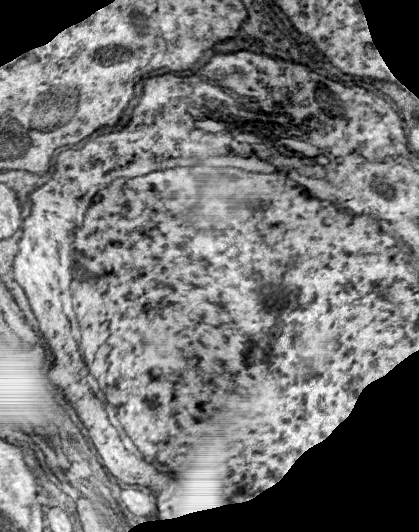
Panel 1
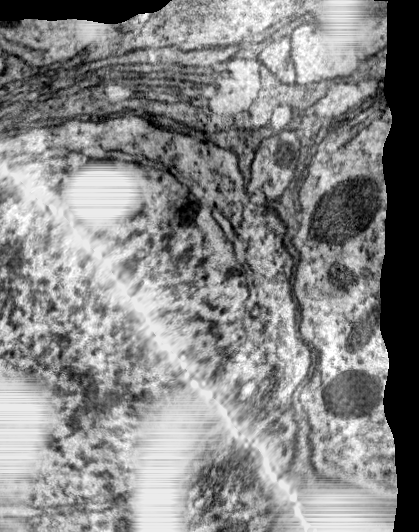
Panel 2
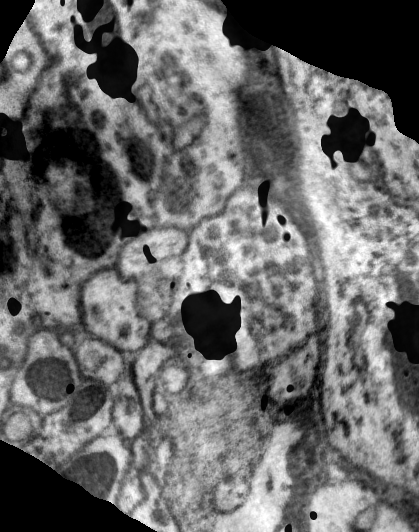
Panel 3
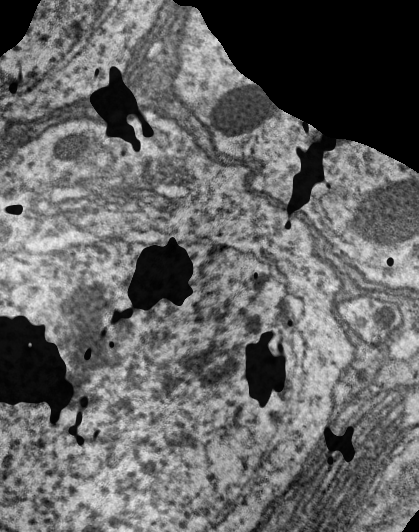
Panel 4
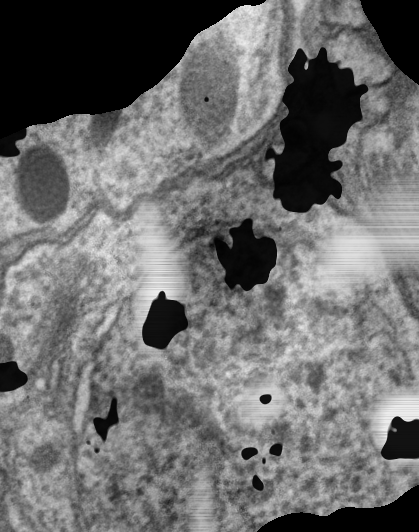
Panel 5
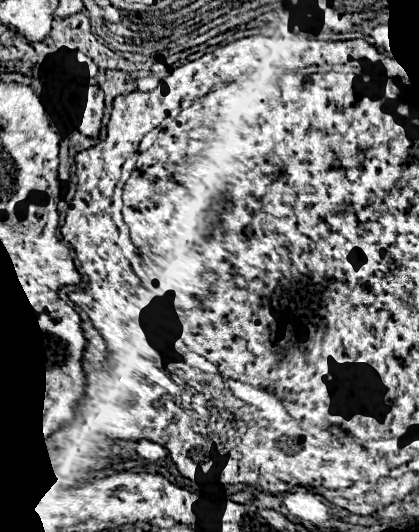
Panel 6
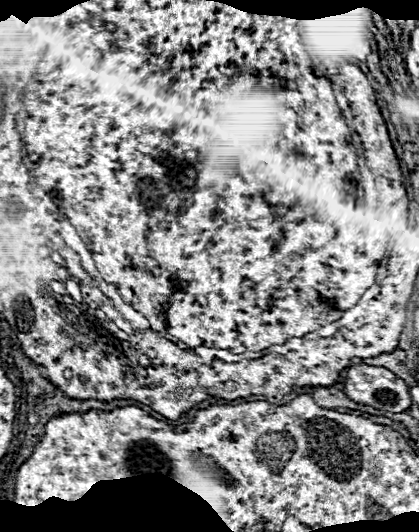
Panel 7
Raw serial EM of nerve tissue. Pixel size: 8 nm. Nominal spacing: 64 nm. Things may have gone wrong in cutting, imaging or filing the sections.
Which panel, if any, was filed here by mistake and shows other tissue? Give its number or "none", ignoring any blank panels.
3

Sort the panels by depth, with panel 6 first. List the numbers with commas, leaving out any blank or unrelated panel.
6, 4, 5, 2, 7, 1

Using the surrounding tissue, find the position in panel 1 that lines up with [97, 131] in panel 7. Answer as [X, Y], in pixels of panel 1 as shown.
[350, 282]

